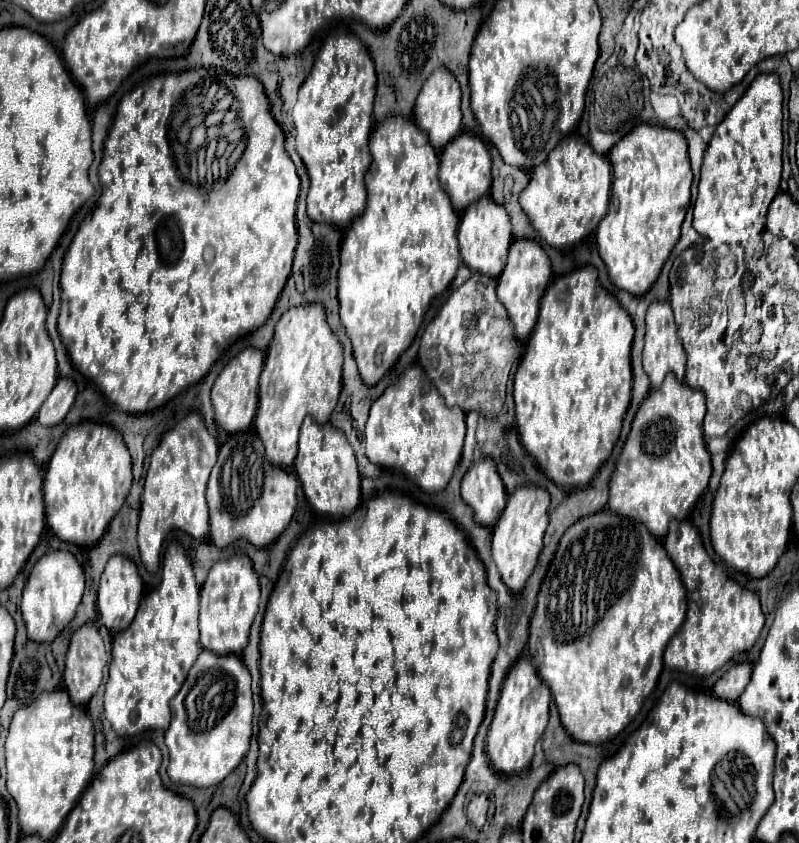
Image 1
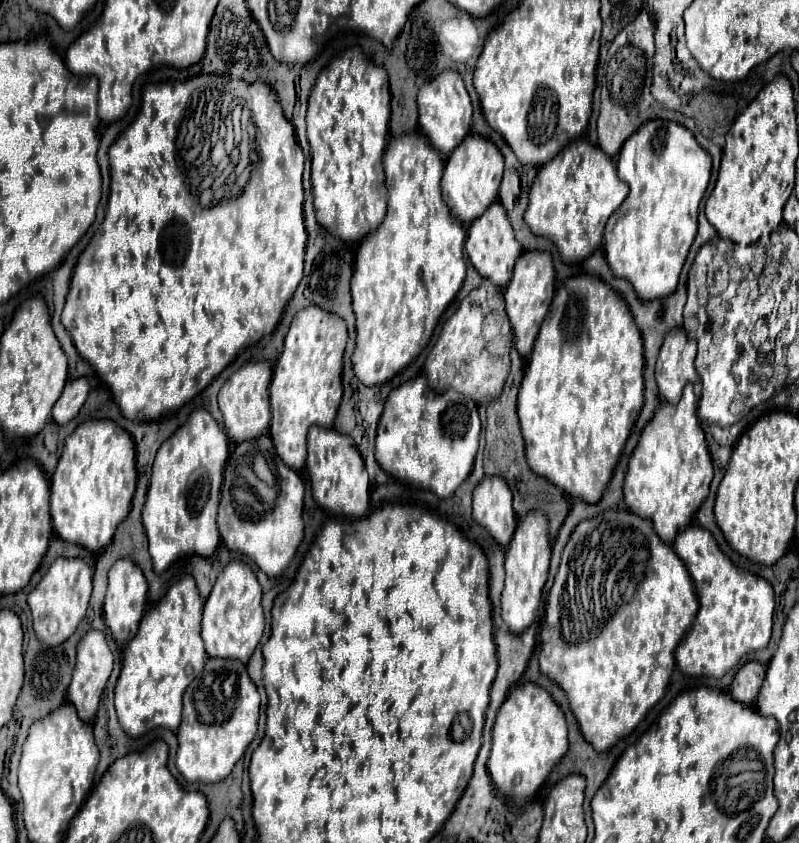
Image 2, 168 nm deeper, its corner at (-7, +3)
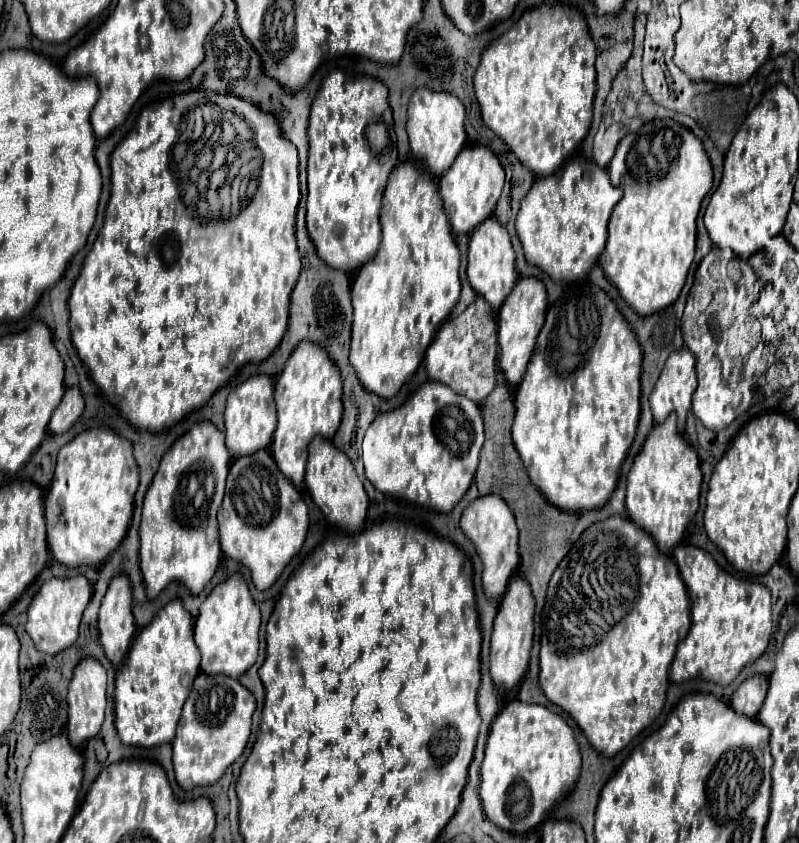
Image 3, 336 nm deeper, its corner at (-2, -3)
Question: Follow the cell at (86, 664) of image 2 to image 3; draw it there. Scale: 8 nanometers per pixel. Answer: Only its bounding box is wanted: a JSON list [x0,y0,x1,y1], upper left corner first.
[66,659,106,747]

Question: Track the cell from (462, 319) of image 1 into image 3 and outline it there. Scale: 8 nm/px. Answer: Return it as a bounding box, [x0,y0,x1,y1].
[424,297,498,403]

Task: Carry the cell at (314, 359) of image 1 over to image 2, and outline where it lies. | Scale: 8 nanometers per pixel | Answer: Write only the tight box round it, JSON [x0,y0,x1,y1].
[269,305,349,471]

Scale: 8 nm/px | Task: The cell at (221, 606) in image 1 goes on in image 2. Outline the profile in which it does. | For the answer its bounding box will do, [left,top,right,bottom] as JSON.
[203,561,263,663]

